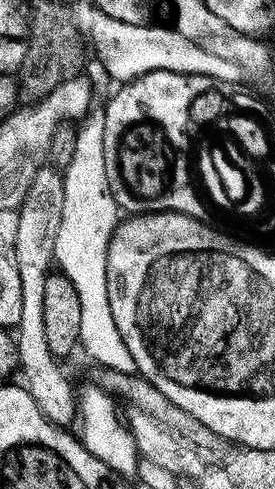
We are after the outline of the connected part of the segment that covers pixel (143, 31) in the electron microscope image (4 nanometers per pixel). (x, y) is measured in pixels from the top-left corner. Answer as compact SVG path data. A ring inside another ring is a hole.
M105 18L103 20L104 28L100 31L100 36L96 39L96 55L100 58L100 63L104 66L104 71L112 79L117 79L117 84L123 85L130 79L137 79L140 75L145 75L151 71L173 71L180 74L202 74L219 76L220 68L225 66L225 61L221 57L214 57L211 53L206 53L198 45L182 35L179 31L168 27L152 27L151 22L142 24L130 24L128 21L114 20Z

